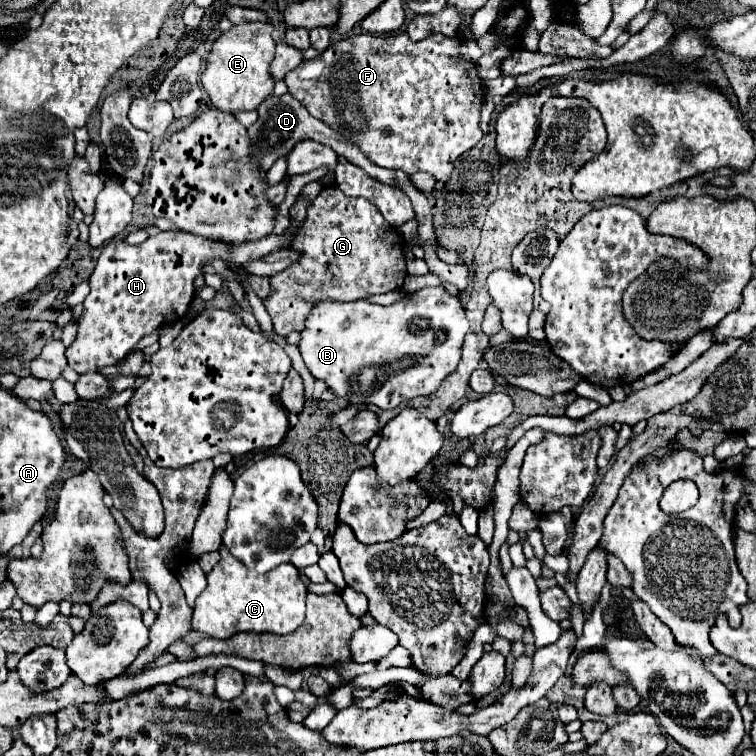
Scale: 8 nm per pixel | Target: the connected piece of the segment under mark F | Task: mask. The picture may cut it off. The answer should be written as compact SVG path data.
M407 31L387 35L355 33L327 47L321 59L325 65L321 77L315 81L303 81L297 69L285 75L289 93L299 99L315 119L339 131L353 145L359 145L379 167L403 169L409 175L425 171L437 181L449 181L455 159L483 137L479 117L485 93L471 61L467 73L467 59L461 55L461 39L457 35L443 37L441 33L433 33L423 41L411 41Z

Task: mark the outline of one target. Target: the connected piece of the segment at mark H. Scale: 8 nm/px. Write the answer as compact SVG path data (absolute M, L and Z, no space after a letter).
M295 227L293 233L283 231L277 237L269 235L241 245L213 241L181 231L157 233L137 247L131 247L125 241L107 243L89 279L91 293L83 303L83 315L77 319L77 337L67 347L69 367L77 373L89 373L99 371L105 365L115 365L145 335L171 321L179 321L185 315L195 297L193 281L197 275L203 275L205 263L223 259L233 261L239 267L247 261L263 259L275 251L291 249L295 237L299 237L299 229L301 227Z

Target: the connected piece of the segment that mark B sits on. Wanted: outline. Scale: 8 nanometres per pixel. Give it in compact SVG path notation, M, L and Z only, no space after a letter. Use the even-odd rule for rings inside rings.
M439 285L423 287L387 307L367 301L321 301L301 331L299 351L311 375L323 379L337 397L393 409L407 399L437 391L439 381L461 359L465 333L467 319L461 317L461 301ZM365 371L371 373L367 379Z

